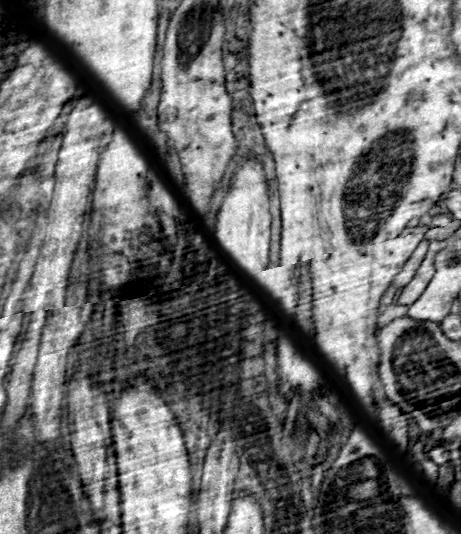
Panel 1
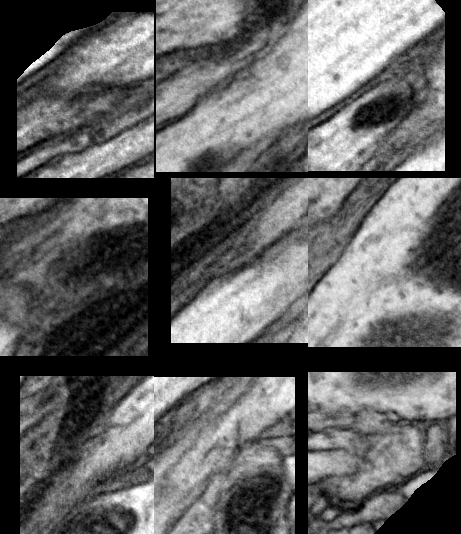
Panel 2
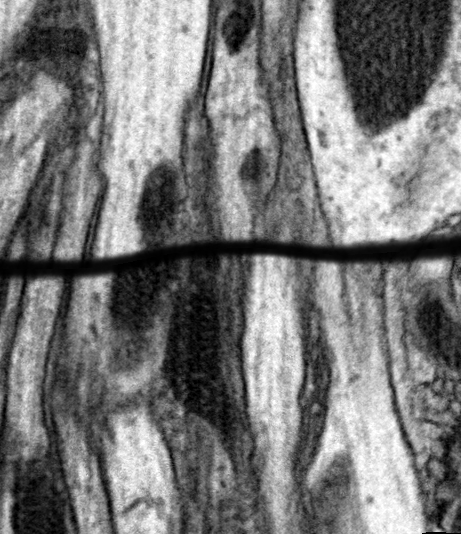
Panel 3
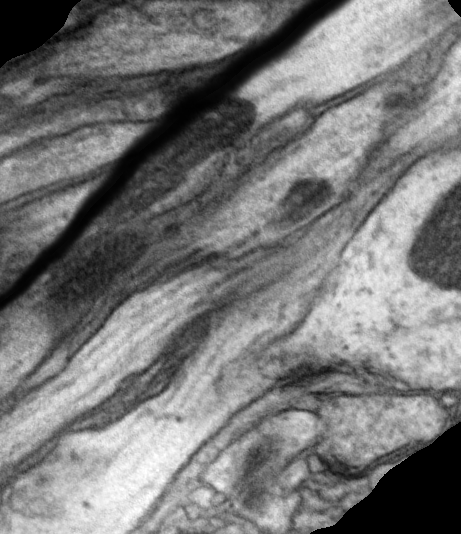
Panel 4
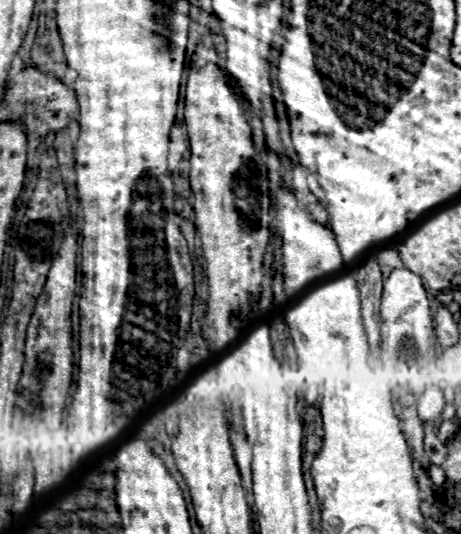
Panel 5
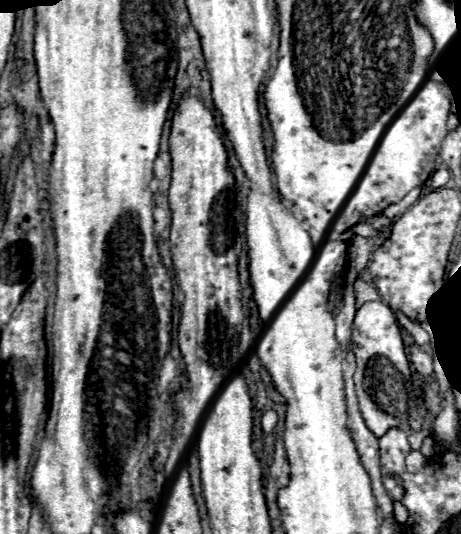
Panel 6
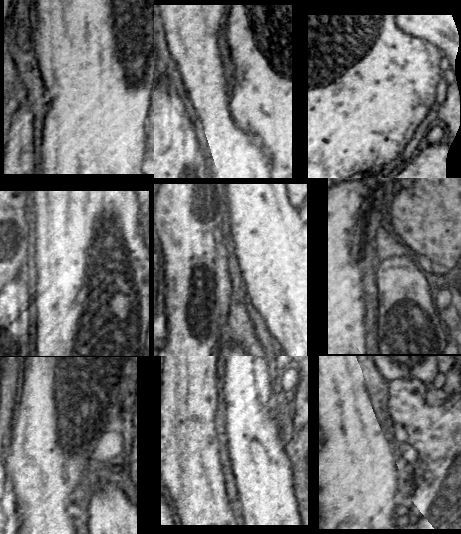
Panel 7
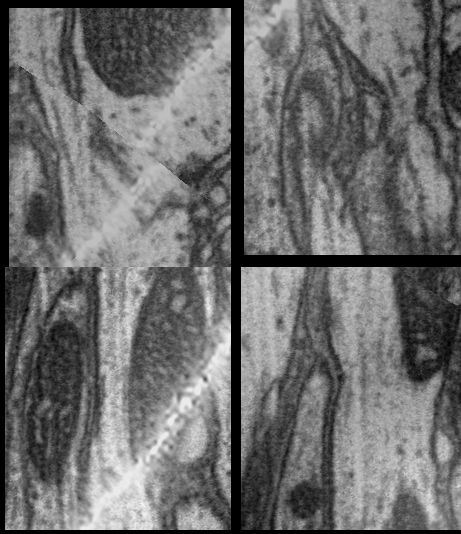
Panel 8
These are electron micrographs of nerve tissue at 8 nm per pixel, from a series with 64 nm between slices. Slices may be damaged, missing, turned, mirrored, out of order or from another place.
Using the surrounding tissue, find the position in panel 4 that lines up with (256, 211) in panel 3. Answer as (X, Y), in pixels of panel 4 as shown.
(279, 219)

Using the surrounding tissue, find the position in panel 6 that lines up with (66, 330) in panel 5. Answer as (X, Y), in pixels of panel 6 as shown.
(38, 343)

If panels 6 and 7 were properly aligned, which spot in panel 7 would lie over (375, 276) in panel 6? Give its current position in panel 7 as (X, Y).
(399, 223)

